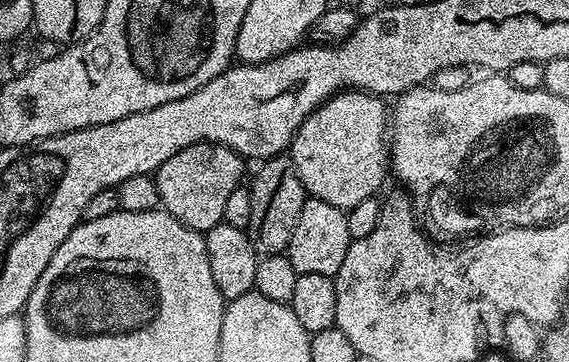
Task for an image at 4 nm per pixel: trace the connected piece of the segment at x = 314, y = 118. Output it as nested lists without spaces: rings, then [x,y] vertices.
[[[339,91],[321,103],[300,125],[288,155],[294,160],[300,181],[313,198],[349,209],[379,194],[386,175],[388,179],[388,107],[382,103],[385,102],[369,91]]]

